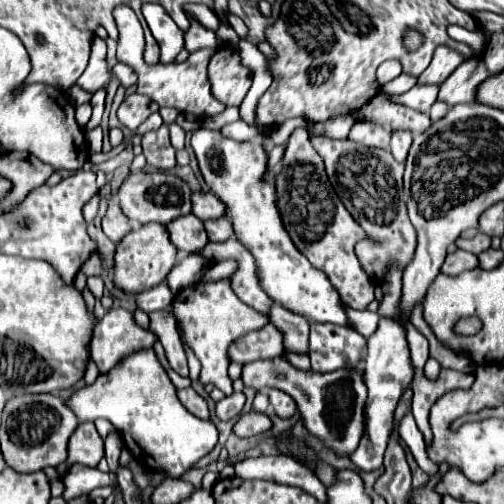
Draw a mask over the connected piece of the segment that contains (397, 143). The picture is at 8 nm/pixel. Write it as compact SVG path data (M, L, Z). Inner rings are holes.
M408 131L392 133L392 141L390 141L390 153L394 155L394 159L396 159L398 163L404 163L404 161L406 161L410 145L412 145L412 133L408 133Z

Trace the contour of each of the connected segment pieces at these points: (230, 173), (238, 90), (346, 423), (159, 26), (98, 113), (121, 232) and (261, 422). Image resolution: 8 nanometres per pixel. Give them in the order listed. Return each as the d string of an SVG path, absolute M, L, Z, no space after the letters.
M196 129L192 135L192 149L198 157L200 171L210 191L228 205L232 223L236 225L238 241L244 241L256 263L260 265L260 281L264 291L286 309L306 317L308 321L322 321L334 325L348 325L346 311L340 303L340 295L330 285L328 277L308 263L308 259L294 247L292 239L284 231L280 215L276 213L276 191L272 183L264 181L266 151L258 141L236 143L222 137L220 131Z
M222 45L210 57L208 75L212 95L224 105L240 105L252 85L252 69L240 63L240 55L232 45Z
M274 357L246 363L242 369L242 381L246 387L258 391L264 387L278 387L280 391L288 393L298 403L298 409L310 433L318 435L338 455L350 455L356 451L356 445L366 431L364 405L368 397L368 387L356 367L344 367L330 373L314 373L292 367L284 357Z
M158 3L142 5L142 15L144 15L154 39L158 41L158 45L162 49L160 61L162 63L174 61L176 55L184 49L184 31L178 29L178 25L174 25L172 17Z
M99 89L93 94L90 100L90 104L92 106L92 116L90 117L90 121L86 123L86 127L84 127L84 131L86 131L86 133L88 133L88 131L92 131L94 127L98 127L98 125L100 125L105 109L105 98L106 92L104 89Z
M106 183L106 187L104 187L100 193L102 193L102 197L108 199L108 213L106 213L104 219L102 219L102 229L104 229L104 233L106 233L114 243L118 243L118 241L130 231L128 217L122 213L120 205L112 199L112 195L110 195L110 185L108 185L108 183Z
M250 411L250 413L244 413L238 423L234 425L234 433L240 435L240 437L250 437L250 435L258 435L258 433L264 433L272 427L272 421L264 415L264 413L258 413L258 411Z

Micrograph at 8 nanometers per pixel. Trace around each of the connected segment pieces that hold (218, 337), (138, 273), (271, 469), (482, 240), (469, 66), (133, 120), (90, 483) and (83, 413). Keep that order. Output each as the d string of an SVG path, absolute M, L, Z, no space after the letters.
M218 279L210 283L196 283L192 287L176 293L172 303L174 317L178 321L178 329L182 333L182 341L194 351L198 361L202 363L200 383L214 383L226 395L232 395L233 383L228 377L228 347L238 337L244 337L250 331L256 331L268 323L268 317L252 311L252 307L244 305L230 287L230 279Z
M162 223L142 225L140 229L128 233L118 243L116 257L114 257L114 283L122 291L126 291L130 295L138 295L144 289L150 289L158 283L164 283L166 275L176 265L176 259L178 259L178 249L170 241L170 233L168 233L166 225L162 225Z
M260 455L256 459L244 459L234 463L236 477L244 479L266 479L276 483L286 483L292 487L300 487L306 493L314 495L320 503L327 503L326 487L320 483L320 479L304 465L300 465L296 459L286 455Z
M478 233L476 237L472 237L472 239L458 239L456 241L456 245L458 245L458 249L464 249L464 251L472 251L472 253L482 253L482 251L486 251L488 247L490 247L491 238L488 235L484 235L484 233Z
M464 61L442 85L438 99L446 105L460 105L460 103L474 103L478 87L488 79L488 71L484 61Z
M132 93L132 95L126 95L126 99L118 107L118 119L124 127L128 127L130 131L136 131L136 127L142 121L146 121L148 115L154 111L158 111L158 105L154 101L150 101L140 93Z
M74 465L64 475L64 499L70 501L80 495L88 495L96 487L110 485L110 475L98 469L90 469L86 465Z
M144 349L140 353L134 353L132 357L126 357L112 373L100 375L96 383L90 387L82 387L72 391L72 395L66 399L66 405L76 413L80 421L94 421L98 417L108 419L126 441L128 451L136 459L136 463L148 471L164 471L170 477L180 477L186 473L194 463L198 463L204 455L208 455L214 445L218 443L218 429L212 421L204 421L188 413L182 403L176 397L176 389L168 379L168 373L160 365L158 357L154 355L154 349Z

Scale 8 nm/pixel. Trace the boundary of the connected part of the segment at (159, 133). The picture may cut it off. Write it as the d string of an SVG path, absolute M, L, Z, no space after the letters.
M162 125L156 131L144 133L142 149L144 149L146 161L152 169L172 169L172 167L176 167L176 151L170 145L168 125Z

